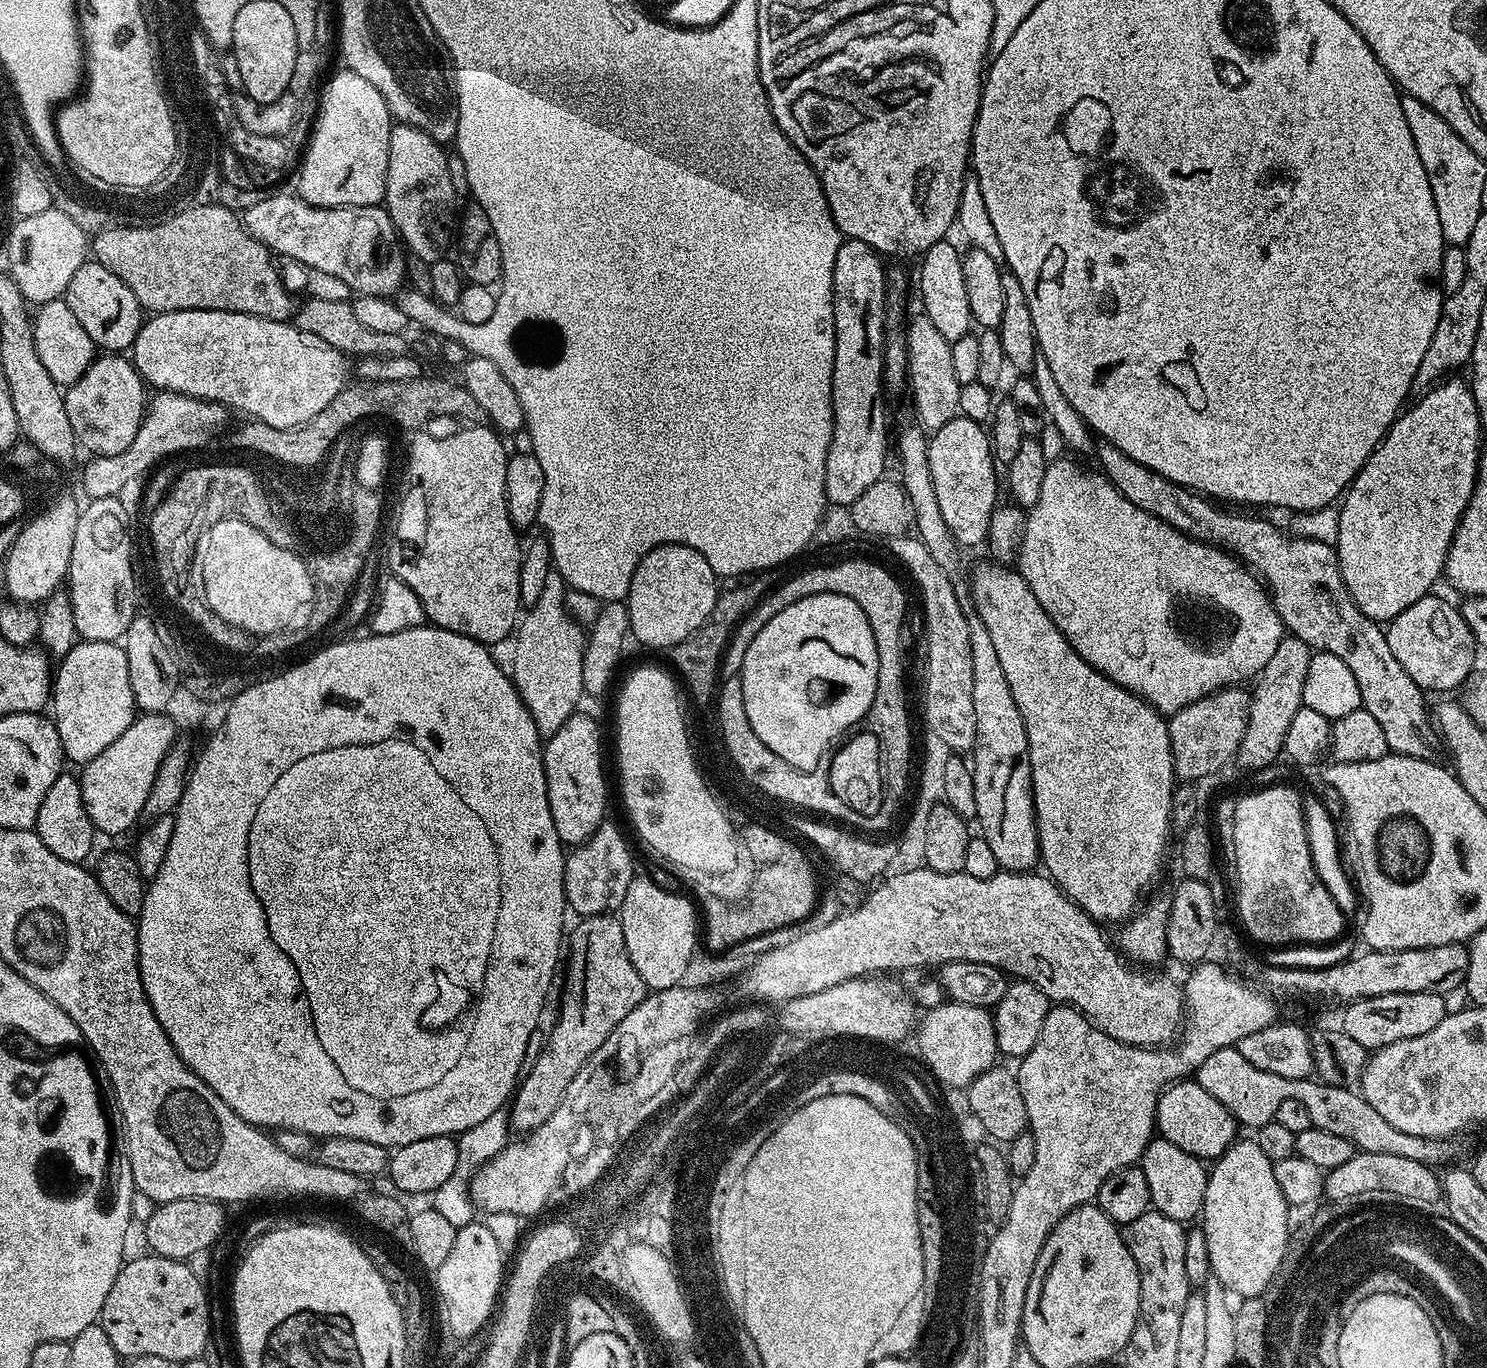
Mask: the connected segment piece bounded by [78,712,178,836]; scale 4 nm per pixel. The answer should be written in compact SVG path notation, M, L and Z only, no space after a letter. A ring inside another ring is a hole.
M159 712L140 714L122 734L122 738L118 738L118 742L110 742L110 746L106 746L102 754L98 754L83 765L81 772L84 773L79 773L78 776L82 802L86 806L86 814L90 814L90 822L97 833L105 832L108 836L120 836L127 828L135 826L136 819L144 816L146 798L150 798L150 786L154 786L158 766L162 766L162 758L166 758L166 754L177 739L178 729L170 717Z

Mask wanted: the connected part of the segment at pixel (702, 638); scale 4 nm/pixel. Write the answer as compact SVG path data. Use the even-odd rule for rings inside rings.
M755 578L748 586L742 586L738 590L720 592L716 598L714 610L706 618L706 622L690 638L686 638L681 644L671 649L672 664L684 675L684 680L688 683L688 688L692 691L692 696L700 704L711 705L718 692L718 679L722 672L722 661L731 640L736 625L741 619L748 615L769 591L770 584Z

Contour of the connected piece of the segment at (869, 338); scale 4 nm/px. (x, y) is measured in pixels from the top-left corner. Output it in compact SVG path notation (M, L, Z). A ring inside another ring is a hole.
M845 239L840 245L838 254L834 258L834 272L832 274L832 305L834 306L834 330L836 331L836 345L834 346L834 374L832 375L832 437L830 438L830 450L826 454L826 498L829 505L844 504L851 506L854 501L868 489L874 486L885 475L884 467L888 464L888 452L890 456L890 436L888 440L888 412L884 409L884 400L880 395L885 395L884 383L884 308L888 304L888 283L884 276L884 264L881 253L875 252L866 242Z

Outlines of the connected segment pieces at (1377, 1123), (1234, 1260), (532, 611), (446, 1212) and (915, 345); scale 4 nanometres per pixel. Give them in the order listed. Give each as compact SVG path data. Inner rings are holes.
M1235 1046L1214 1050L1214 1054L1210 1054L1202 1066L1198 1066L1194 1079L1198 1086L1202 1086L1202 1090L1206 1090L1206 1094L1210 1094L1210 1098L1218 1098L1218 1102L1230 1110L1237 1125L1244 1127L1245 1124L1249 1130L1261 1128L1275 1120L1278 1106L1286 1102L1286 1098L1298 1098L1298 1102L1303 1102L1306 1110L1310 1110L1312 1127L1326 1130L1329 1134L1339 1134L1361 1152L1394 1154L1429 1166L1448 1166L1455 1161L1452 1159L1456 1156L1456 1148L1451 1139L1431 1140L1425 1136L1403 1133L1390 1126L1359 1091L1348 1086L1325 1084L1316 1078L1278 1078L1278 1074L1258 1070L1258 1066L1246 1062Z
M1237 1139L1211 1165L1202 1213L1202 1227L1206 1234L1206 1250L1210 1252L1211 1275L1241 1298L1257 1294L1272 1274L1284 1249L1284 1233L1290 1229L1290 1205L1282 1198L1278 1182L1274 1179L1273 1161L1258 1150L1255 1139Z
M553 568L550 574L546 574L545 586L538 597L538 601L527 607L517 623L517 629L512 638L514 650L512 652L510 675L519 692L524 708L534 719L535 728L538 730L541 739L544 740L553 737L565 725L565 722L575 715L576 706L585 695L582 684L582 668L586 636L583 627L566 607L567 591L567 584L561 577L560 572Z
M503 1107L494 1110L490 1114L490 1118L478 1122L478 1126L470 1126L470 1130L459 1133L456 1140L458 1166L454 1170L454 1174L450 1174L450 1179L442 1182L442 1186L430 1200L431 1207L436 1208L438 1214L442 1214L442 1218L446 1218L455 1228L473 1223L475 1216L472 1215L475 1214L477 1205L470 1195L470 1181L479 1173L487 1160L494 1159L503 1150L504 1145L509 1143L508 1132L510 1133L510 1112L507 1107Z
M917 314L908 324L908 329L902 332L906 342L906 354L908 355L908 374L906 377L906 388L912 391L912 404L916 407L915 419L921 428L935 430L946 426L958 415L958 390L960 383L954 374L954 365L950 359L952 341L942 338L930 322L930 318L923 314Z

